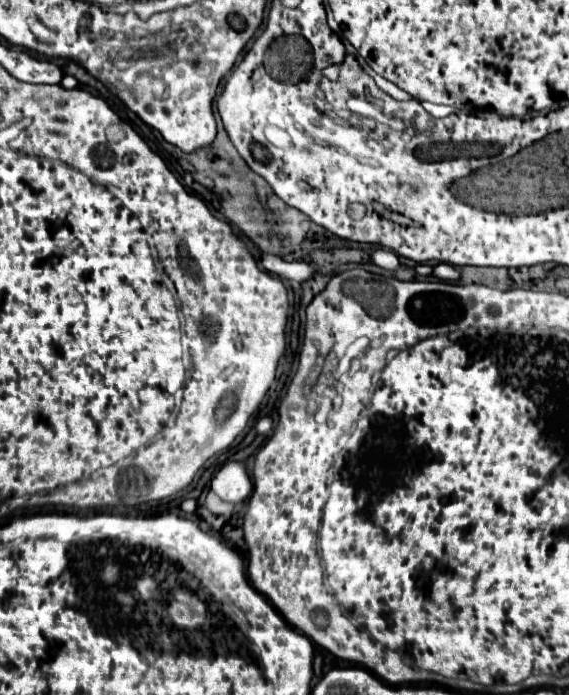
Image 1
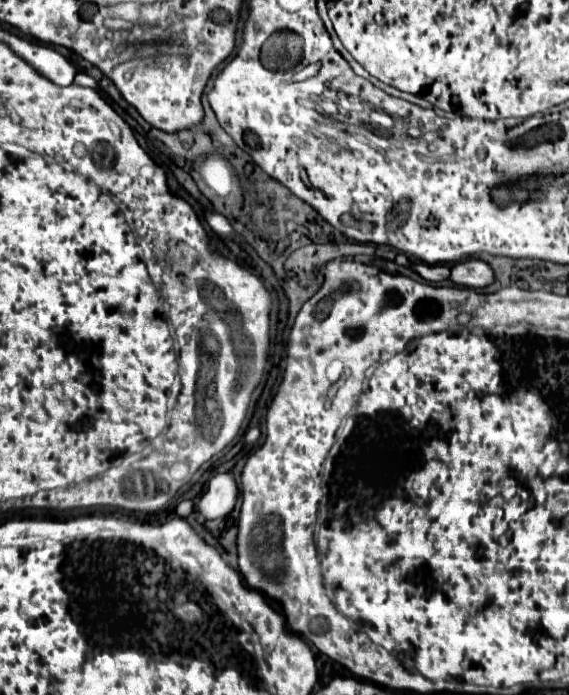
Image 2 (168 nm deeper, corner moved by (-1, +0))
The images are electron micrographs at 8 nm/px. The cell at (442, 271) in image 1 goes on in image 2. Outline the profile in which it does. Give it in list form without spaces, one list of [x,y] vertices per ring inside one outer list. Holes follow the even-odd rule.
[[[468,259],[452,267],[450,279],[462,287],[486,287],[494,281],[494,273],[488,263],[480,259]]]

